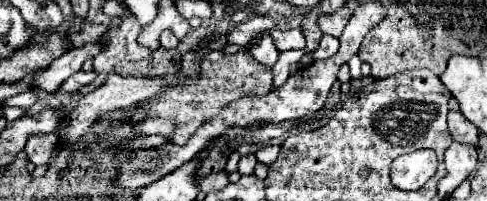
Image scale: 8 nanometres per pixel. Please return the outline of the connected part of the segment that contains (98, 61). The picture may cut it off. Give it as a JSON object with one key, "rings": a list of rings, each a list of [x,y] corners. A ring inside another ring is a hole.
{"rings":[[[135,16],[123,18],[119,30],[115,34],[105,36],[103,50],[93,58],[93,68],[99,74],[100,85],[106,83],[113,68],[123,60],[143,60],[153,54],[153,50],[143,48],[137,44],[139,36],[139,22]]]}

